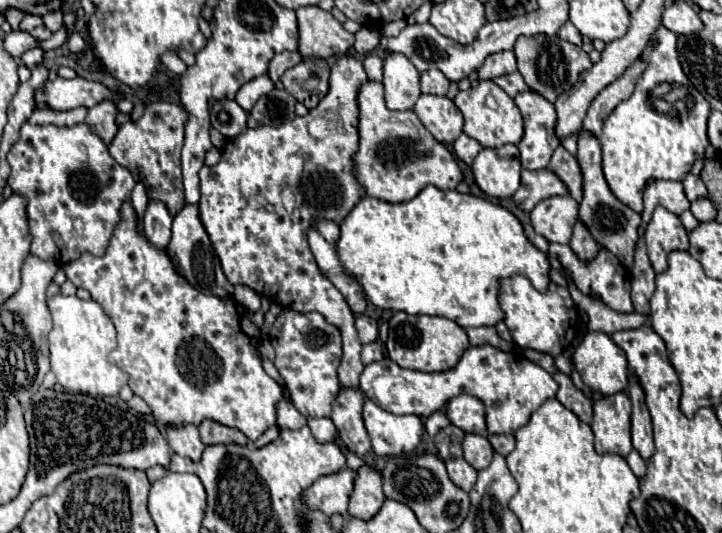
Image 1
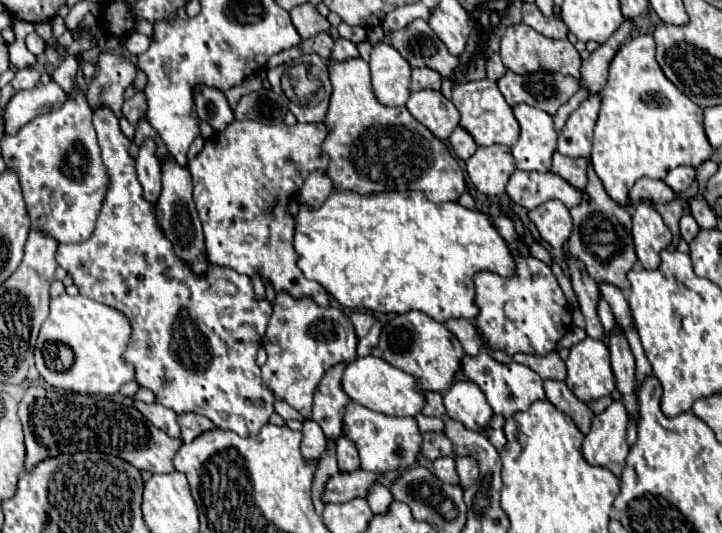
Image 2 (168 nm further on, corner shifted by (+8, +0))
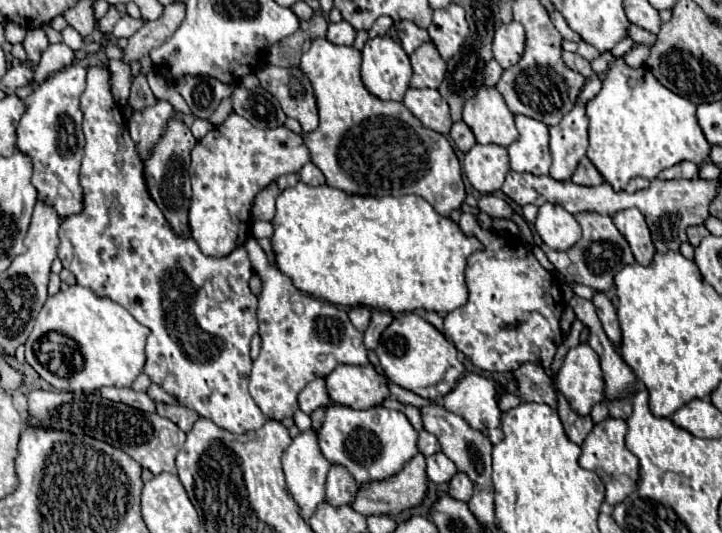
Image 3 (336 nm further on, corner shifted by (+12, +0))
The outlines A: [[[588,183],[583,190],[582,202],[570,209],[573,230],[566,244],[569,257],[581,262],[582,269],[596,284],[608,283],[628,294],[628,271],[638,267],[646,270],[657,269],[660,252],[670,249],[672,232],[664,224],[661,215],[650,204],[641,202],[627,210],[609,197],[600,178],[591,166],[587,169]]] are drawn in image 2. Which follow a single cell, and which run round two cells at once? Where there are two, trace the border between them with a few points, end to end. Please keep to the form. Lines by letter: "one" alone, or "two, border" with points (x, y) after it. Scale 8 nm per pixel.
A: two, border (630, 210), (631, 236), (638, 264)

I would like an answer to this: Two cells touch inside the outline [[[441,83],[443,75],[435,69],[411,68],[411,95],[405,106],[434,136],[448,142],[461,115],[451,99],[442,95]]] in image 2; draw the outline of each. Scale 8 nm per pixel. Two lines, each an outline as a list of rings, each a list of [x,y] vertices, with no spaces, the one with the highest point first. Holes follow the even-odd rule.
[[[429,67],[411,68],[411,92],[422,89],[441,91],[443,75]]]
[[[422,89],[411,92],[405,106],[416,120],[444,142],[448,142],[450,134],[459,126],[460,112],[441,91]]]

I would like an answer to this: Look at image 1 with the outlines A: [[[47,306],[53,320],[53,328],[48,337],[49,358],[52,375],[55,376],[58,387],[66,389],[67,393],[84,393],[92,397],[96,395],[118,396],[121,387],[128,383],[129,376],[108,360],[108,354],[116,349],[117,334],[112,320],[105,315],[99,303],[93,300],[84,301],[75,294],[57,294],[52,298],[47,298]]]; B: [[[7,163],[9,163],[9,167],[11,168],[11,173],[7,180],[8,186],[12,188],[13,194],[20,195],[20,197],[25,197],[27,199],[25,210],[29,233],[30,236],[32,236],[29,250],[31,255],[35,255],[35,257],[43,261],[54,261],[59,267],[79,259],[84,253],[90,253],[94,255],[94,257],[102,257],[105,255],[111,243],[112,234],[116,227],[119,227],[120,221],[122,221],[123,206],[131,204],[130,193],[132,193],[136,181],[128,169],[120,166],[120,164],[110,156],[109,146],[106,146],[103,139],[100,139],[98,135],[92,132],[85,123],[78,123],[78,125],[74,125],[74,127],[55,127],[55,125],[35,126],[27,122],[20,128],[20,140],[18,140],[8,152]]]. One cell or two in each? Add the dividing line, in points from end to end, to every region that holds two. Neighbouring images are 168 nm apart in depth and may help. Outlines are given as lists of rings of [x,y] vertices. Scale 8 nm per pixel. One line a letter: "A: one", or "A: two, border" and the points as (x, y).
A: one
B: one

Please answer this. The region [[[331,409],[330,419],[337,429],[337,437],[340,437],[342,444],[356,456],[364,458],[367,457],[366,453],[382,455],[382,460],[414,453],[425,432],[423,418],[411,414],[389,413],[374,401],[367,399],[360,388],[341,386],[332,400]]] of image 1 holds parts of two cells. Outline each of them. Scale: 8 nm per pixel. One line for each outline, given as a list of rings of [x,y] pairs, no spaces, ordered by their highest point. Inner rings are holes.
[[[341,386],[332,400],[330,415],[342,444],[356,456],[364,458],[367,457],[366,453],[372,453],[370,436],[363,420],[363,405],[366,400],[362,389]]]
[[[370,399],[363,405],[363,420],[370,436],[372,455],[382,455],[382,460],[414,453],[425,432],[423,418],[394,415]]]

